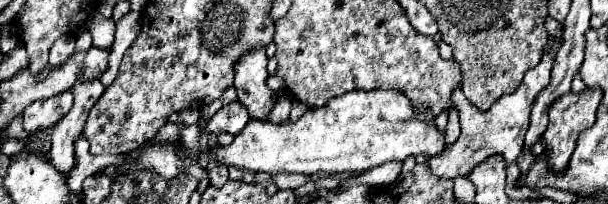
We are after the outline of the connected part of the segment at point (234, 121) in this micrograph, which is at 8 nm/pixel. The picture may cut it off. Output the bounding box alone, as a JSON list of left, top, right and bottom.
[203,103,249,135]

